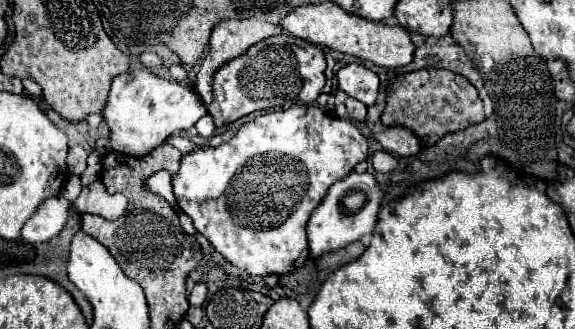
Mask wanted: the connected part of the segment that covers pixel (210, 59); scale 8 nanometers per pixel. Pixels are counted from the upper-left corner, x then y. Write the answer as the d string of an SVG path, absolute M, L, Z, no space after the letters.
M227 19L227 21L221 21L213 27L211 31L211 41L209 41L209 56L207 56L201 63L201 69L197 73L197 79L195 79L195 91L199 93L199 97L203 99L203 103L211 103L211 79L213 79L213 73L229 59L241 55L247 51L247 47L251 47L253 43L261 41L261 39L267 39L267 37L273 37L273 35L281 35L283 29L279 25L273 25L273 23L267 23L267 21L261 21L261 19Z

